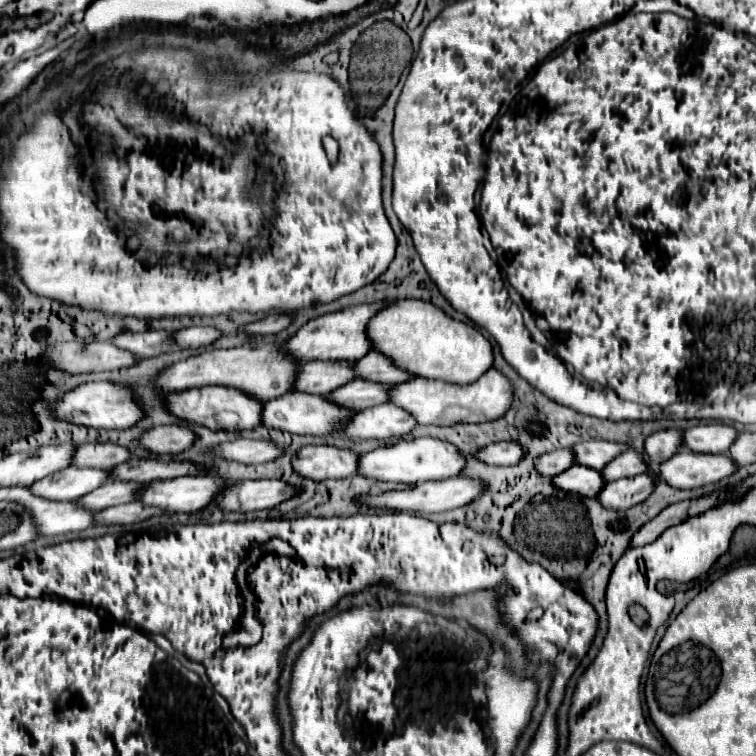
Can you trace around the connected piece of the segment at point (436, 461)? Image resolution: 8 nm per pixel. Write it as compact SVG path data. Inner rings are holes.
M418 437L410 441L398 441L396 445L386 445L376 451L364 453L358 459L358 473L378 481L400 481L400 483L424 483L424 481L440 481L448 477L460 475L464 469L464 461L456 447L446 441Z

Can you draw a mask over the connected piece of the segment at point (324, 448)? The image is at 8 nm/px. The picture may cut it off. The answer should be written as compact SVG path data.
M310 445L292 457L292 469L308 479L340 479L356 473L358 455L330 445Z

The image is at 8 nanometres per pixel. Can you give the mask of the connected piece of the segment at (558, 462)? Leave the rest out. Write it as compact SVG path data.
M568 449L550 451L536 459L536 471L542 477L558 475L560 471L566 471L570 465L572 465L572 451L568 451Z

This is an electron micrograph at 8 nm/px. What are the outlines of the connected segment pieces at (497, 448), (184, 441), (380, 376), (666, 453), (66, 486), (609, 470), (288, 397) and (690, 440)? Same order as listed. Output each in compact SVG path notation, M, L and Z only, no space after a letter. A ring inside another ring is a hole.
M492 443L474 453L474 457L486 465L514 465L524 457L524 449L518 443Z
M162 425L142 433L138 443L154 455L176 455L194 443L194 433L182 425Z
M372 351L366 353L362 359L352 363L352 371L356 375L356 379L364 379L364 381L372 381L372 383L402 383L404 379L414 379L414 375L404 375L400 373L390 359L386 359L384 355ZM400 373L400 375L398 375Z
M666 429L666 431L658 431L658 433L650 435L644 443L644 451L648 455L652 471L656 471L660 467L660 463L670 459L670 455L674 455L678 447L680 447L678 429Z
M66 467L62 471L46 475L40 481L34 481L32 485L28 485L28 489L48 501L72 501L100 487L104 481L108 481L108 471Z
M624 451L602 469L602 477L606 481L616 481L622 477L634 477L646 471L648 471L648 461L644 459L644 455L636 451Z
M286 393L262 405L262 425L268 429L278 429L296 435L330 435L340 419L348 419L348 411L326 403L322 395L304 395L304 393Z
M722 423L696 425L690 429L684 429L682 447L686 445L692 453L726 455L734 437L736 437L736 429L730 425L722 425Z

